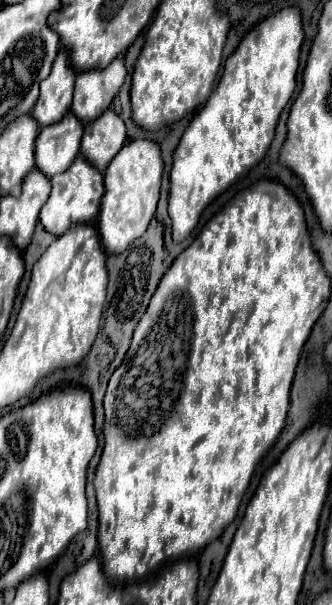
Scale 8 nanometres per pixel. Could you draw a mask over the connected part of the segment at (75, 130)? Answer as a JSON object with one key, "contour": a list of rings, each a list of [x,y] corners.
{"contour":[[[71,112],[59,124],[43,128],[35,140],[37,168],[47,178],[65,172],[79,154],[81,134],[83,126]]]}

